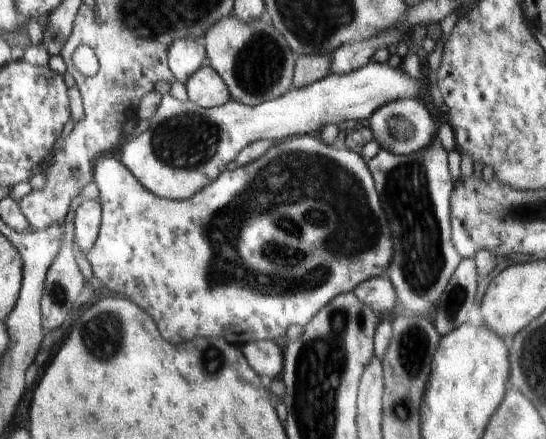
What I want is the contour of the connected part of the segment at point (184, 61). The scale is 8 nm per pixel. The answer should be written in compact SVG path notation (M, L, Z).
M184 37L175 40L167 50L167 63L176 81L186 81L206 60L207 52L201 40Z

